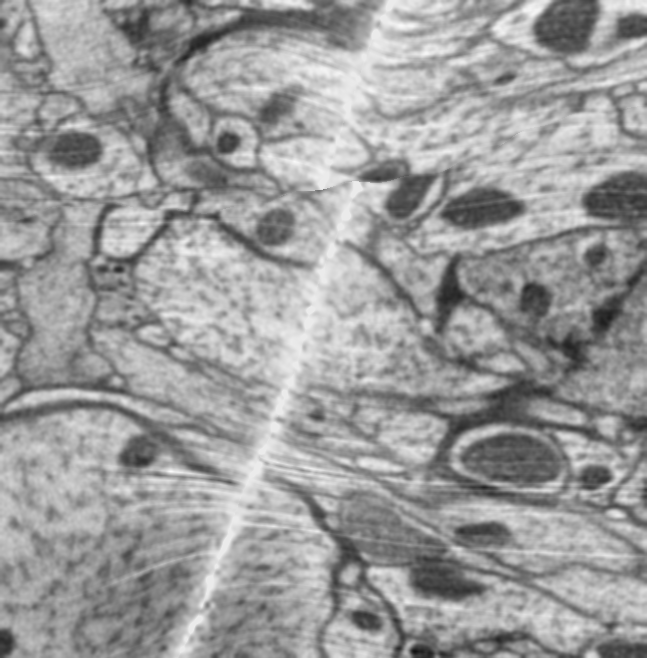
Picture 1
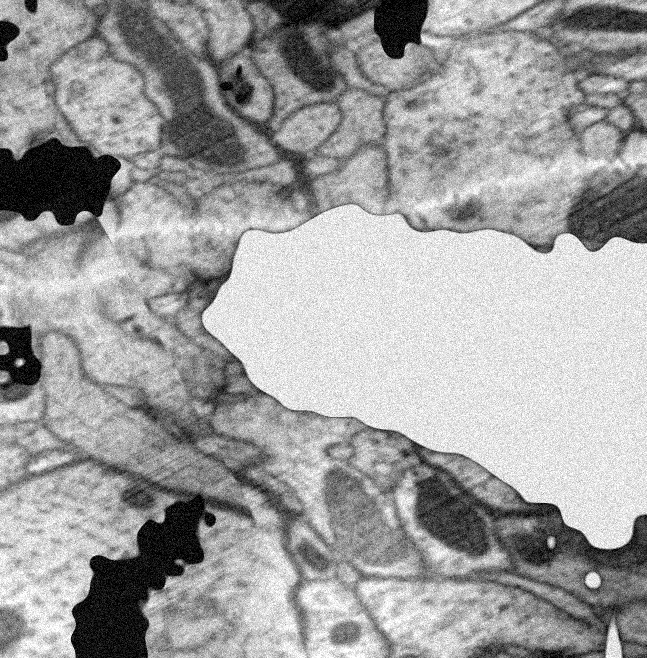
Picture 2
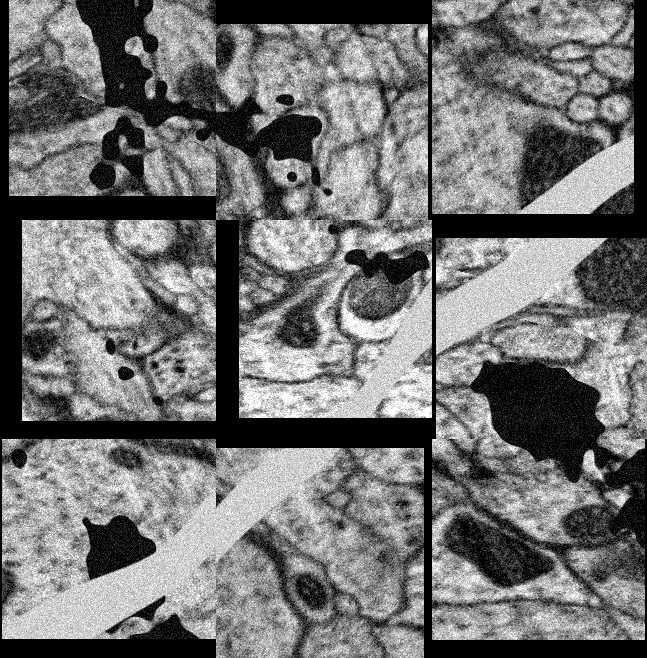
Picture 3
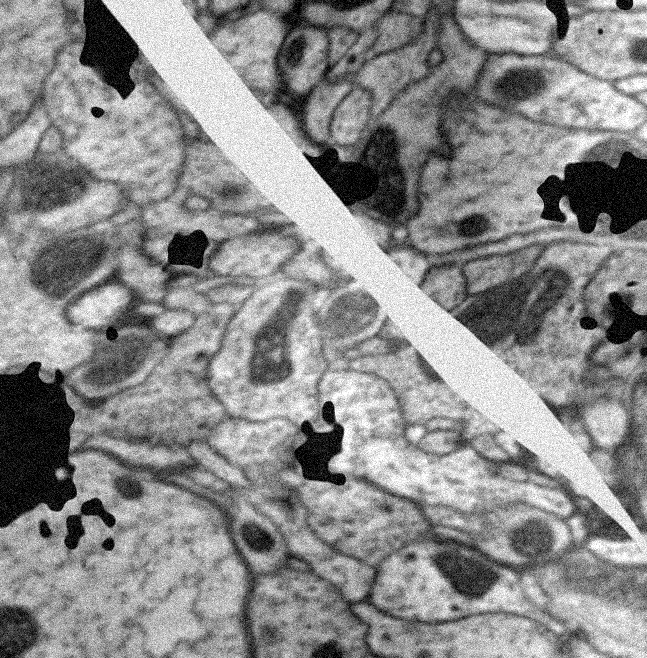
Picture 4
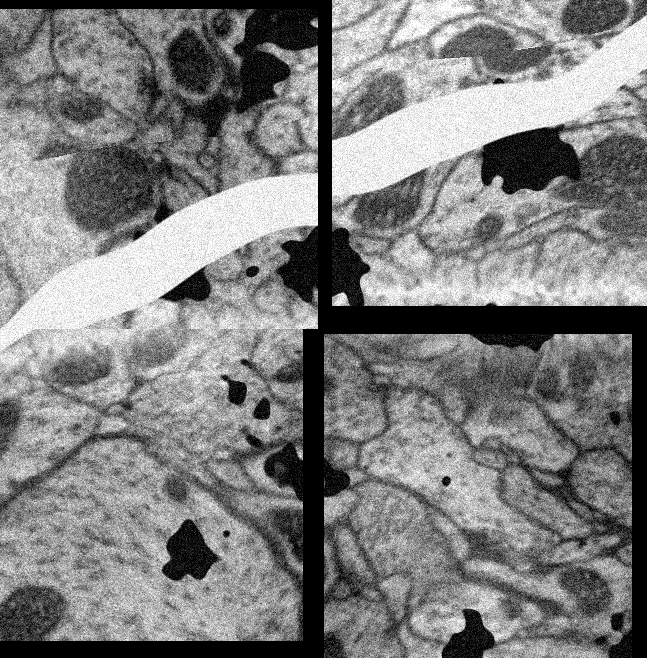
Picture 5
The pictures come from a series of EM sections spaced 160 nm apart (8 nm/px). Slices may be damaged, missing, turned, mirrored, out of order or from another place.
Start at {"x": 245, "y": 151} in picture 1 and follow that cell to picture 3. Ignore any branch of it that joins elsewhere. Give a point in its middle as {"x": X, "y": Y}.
{"x": 228, "y": 47}

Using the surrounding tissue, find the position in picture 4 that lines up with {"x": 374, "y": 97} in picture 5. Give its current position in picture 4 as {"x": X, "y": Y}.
{"x": 381, "y": 135}

